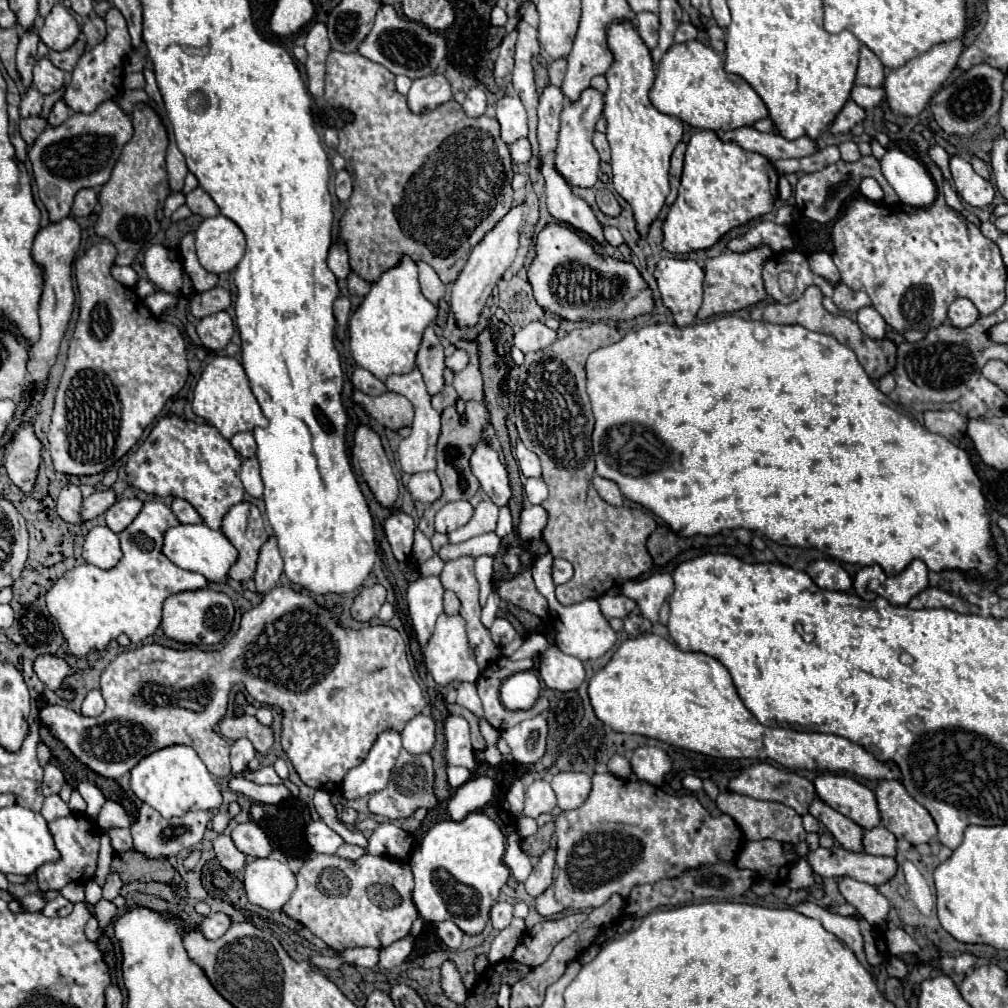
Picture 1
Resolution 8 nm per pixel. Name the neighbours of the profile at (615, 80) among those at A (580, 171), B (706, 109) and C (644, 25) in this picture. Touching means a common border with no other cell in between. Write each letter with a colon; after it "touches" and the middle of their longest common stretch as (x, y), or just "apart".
A: touches (604, 105)
B: touches (655, 106)
C: touches (641, 37)

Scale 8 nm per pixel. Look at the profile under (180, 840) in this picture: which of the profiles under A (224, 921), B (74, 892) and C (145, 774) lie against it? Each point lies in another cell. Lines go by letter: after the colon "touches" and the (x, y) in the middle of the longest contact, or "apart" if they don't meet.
A: apart
B: apart
C: touches (174, 816)

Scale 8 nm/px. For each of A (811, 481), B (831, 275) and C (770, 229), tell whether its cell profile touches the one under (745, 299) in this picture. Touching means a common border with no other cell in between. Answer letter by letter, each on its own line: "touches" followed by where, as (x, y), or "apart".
A: touches (714, 315)
B: apart
C: touches (753, 248)

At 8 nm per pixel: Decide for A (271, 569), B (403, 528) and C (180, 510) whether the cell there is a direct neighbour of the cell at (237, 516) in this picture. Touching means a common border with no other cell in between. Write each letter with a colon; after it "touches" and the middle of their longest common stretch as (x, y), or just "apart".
A: touches (257, 557)
B: apart
C: apart

